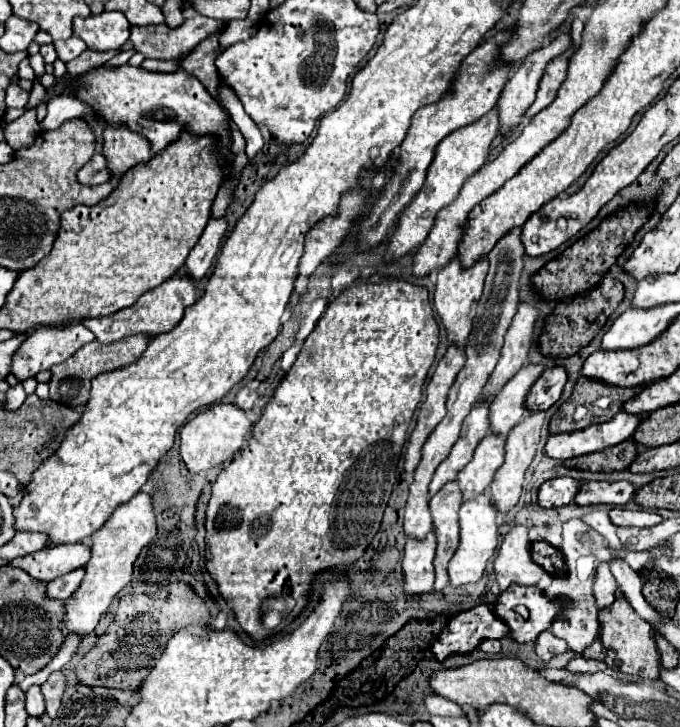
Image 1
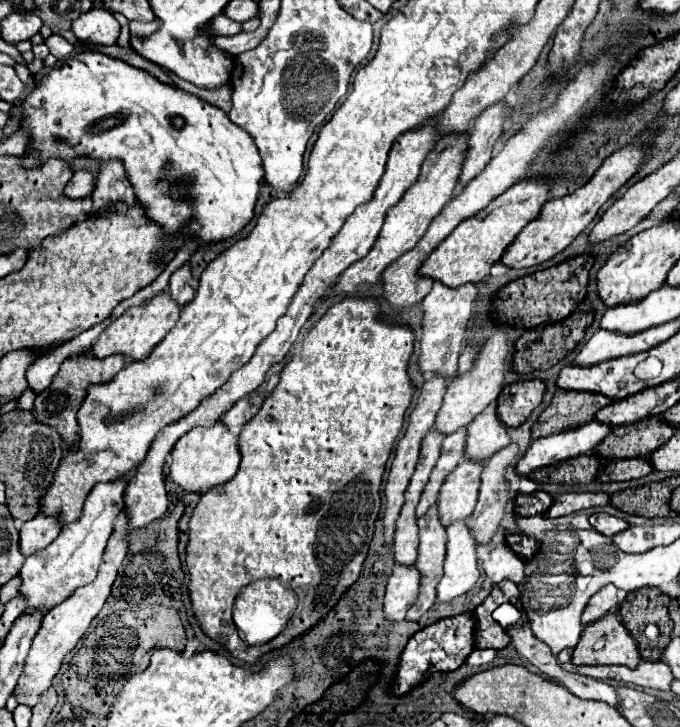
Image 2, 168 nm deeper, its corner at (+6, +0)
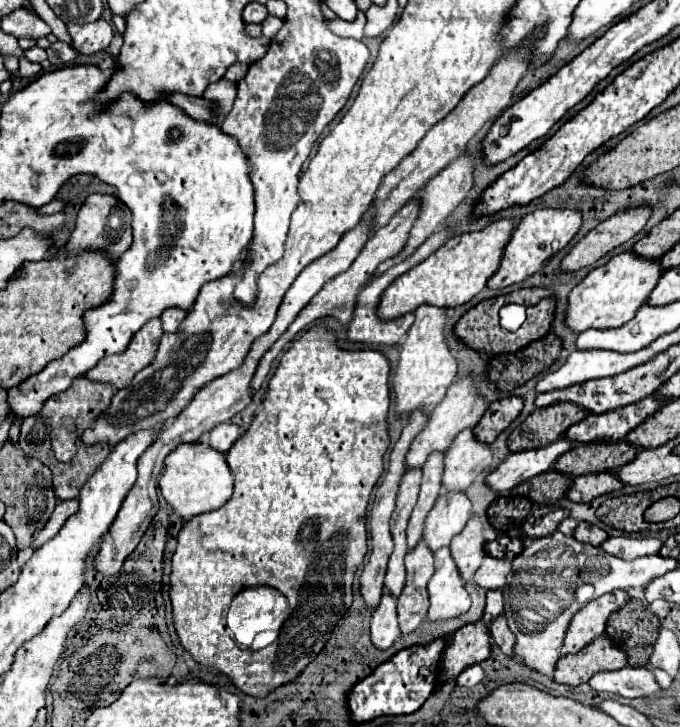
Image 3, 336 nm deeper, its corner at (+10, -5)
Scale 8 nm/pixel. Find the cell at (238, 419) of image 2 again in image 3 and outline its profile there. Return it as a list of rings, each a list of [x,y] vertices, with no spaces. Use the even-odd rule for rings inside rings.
[[[226,422],[226,424],[218,424],[210,434],[208,434],[208,444],[220,452],[228,452],[230,446],[244,434],[244,430],[234,424],[234,422]]]

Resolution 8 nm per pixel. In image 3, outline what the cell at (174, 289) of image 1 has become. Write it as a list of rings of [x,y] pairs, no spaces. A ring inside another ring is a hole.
[[[152,318],[136,332],[136,338],[128,344],[128,350],[124,354],[114,354],[108,358],[102,358],[96,368],[88,370],[88,378],[98,382],[110,382],[114,388],[124,388],[132,382],[134,374],[140,372],[144,366],[148,366],[158,350],[160,338],[162,338],[162,320]]]

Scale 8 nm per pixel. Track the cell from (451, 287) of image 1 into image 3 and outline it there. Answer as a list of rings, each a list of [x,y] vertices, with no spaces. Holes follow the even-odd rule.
[[[420,306],[416,310],[416,320],[410,326],[406,340],[402,342],[400,350],[400,364],[394,376],[394,394],[396,394],[396,412],[408,416],[412,410],[422,408],[426,412],[434,410],[444,396],[448,386],[456,378],[456,360],[450,354],[446,344],[444,326],[448,322],[448,308],[438,306]]]

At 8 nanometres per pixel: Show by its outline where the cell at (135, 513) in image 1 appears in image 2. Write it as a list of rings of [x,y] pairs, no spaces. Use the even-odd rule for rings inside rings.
[[[122,511],[116,525],[114,525],[114,533],[106,545],[106,551],[102,555],[102,563],[100,563],[100,571],[98,571],[98,577],[88,583],[84,589],[78,589],[68,601],[60,603],[60,607],[48,611],[42,619],[42,625],[32,641],[32,647],[30,647],[30,653],[26,657],[26,663],[24,663],[24,671],[18,679],[18,685],[14,689],[14,697],[20,705],[28,705],[28,707],[34,707],[38,701],[40,701],[40,695],[52,685],[52,679],[54,675],[58,673],[60,665],[62,665],[62,659],[76,647],[78,639],[86,633],[86,629],[90,627],[92,619],[98,615],[98,611],[102,609],[102,605],[106,603],[108,595],[110,595],[110,587],[118,575],[118,567],[120,563],[124,561],[126,557],[126,549],[128,549],[128,541],[126,541],[126,533],[128,533],[128,519],[126,519],[126,513]]]

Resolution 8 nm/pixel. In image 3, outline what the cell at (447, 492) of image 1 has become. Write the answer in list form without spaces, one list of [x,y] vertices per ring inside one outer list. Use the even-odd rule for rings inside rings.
[[[420,540],[414,550],[406,554],[406,586],[398,598],[400,632],[408,634],[420,626],[428,612],[426,584],[434,574],[434,552]]]

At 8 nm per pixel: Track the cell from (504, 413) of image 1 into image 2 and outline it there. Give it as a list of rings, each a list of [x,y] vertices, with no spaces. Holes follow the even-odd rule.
[[[496,403],[484,409],[468,427],[466,427],[466,447],[464,457],[470,461],[488,461],[494,453],[504,449],[510,443],[506,425],[496,421]]]

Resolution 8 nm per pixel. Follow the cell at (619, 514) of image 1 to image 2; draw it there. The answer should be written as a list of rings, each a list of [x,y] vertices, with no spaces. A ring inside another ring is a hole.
[[[592,513],[588,517],[588,521],[590,521],[594,531],[598,531],[602,535],[608,535],[608,537],[612,537],[612,535],[616,535],[616,533],[620,533],[620,531],[624,531],[628,527],[626,521],[622,521],[618,517],[612,517],[608,513]]]

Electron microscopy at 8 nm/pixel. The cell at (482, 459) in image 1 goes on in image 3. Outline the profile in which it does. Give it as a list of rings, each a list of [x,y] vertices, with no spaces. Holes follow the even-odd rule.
[[[444,490],[424,522],[424,540],[432,550],[448,546],[450,540],[466,526],[472,502],[466,492]]]

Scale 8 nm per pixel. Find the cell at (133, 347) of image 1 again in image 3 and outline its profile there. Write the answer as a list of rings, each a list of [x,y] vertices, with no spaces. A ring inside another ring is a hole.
[[[86,376],[76,378],[64,394],[56,394],[44,402],[40,414],[32,418],[24,418],[22,432],[20,432],[20,446],[26,454],[40,458],[46,466],[50,466],[54,478],[54,490],[62,500],[76,498],[80,494],[80,488],[84,482],[96,472],[96,466],[104,462],[104,458],[110,454],[108,446],[96,446],[86,448],[82,438],[82,432],[92,426],[94,418],[104,412],[110,404],[110,398],[114,394],[114,386],[108,386],[104,382],[92,382]]]

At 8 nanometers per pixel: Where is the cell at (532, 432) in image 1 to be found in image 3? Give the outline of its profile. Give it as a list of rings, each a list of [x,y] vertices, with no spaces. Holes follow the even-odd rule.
[[[472,516],[464,530],[452,538],[452,556],[456,564],[460,566],[460,574],[464,582],[470,582],[474,576],[474,570],[480,566],[480,562],[486,556],[486,538],[484,528],[478,516]]]

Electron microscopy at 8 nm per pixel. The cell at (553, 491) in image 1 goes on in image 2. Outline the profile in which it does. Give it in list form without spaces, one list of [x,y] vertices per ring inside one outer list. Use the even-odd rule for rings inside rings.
[[[534,491],[530,495],[518,493],[514,499],[514,511],[522,517],[532,517],[532,515],[542,515],[544,509],[552,503],[552,497],[544,491]]]

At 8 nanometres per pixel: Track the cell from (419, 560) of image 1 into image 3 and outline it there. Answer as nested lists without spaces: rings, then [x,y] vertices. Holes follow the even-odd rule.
[[[384,590],[380,604],[372,614],[370,634],[372,634],[372,644],[376,648],[390,648],[392,642],[400,636],[398,620],[396,620],[396,602],[398,598],[388,590]]]

